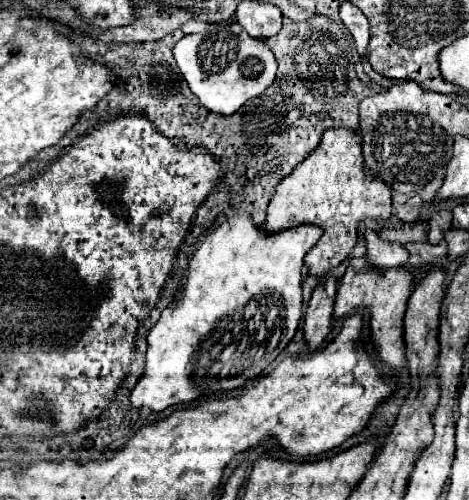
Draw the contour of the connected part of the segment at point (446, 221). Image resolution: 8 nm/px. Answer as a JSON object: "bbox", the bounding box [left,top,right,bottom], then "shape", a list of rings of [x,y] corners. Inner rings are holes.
{"bbox":[428,209,452,243],"shape":[[[444,209],[434,211],[432,217],[428,219],[428,227],[430,227],[430,231],[428,231],[428,241],[430,241],[430,243],[440,243],[440,241],[444,239],[442,233],[444,233],[448,227],[452,227],[452,213],[450,213],[450,211],[444,211]]]}

